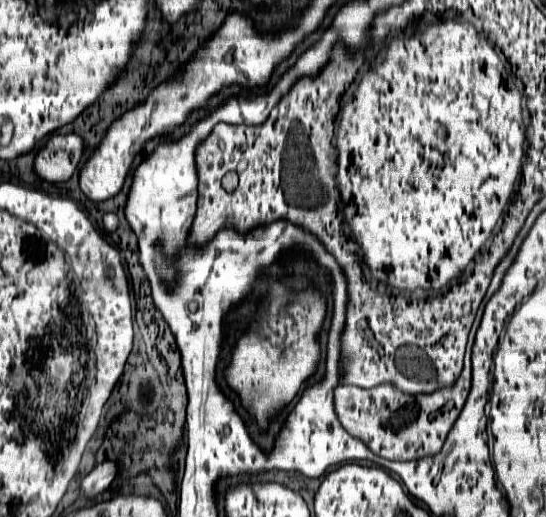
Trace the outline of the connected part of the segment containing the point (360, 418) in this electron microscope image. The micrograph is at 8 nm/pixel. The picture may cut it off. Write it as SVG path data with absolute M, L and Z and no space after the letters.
M466 355L464 371L456 381L456 387L440 389L432 395L404 395L392 385L380 385L374 389L358 389L342 385L334 389L334 411L342 427L356 439L360 439L374 455L390 461L414 461L432 457L442 451L442 445L452 431L452 425L462 413L472 387L472 365Z

